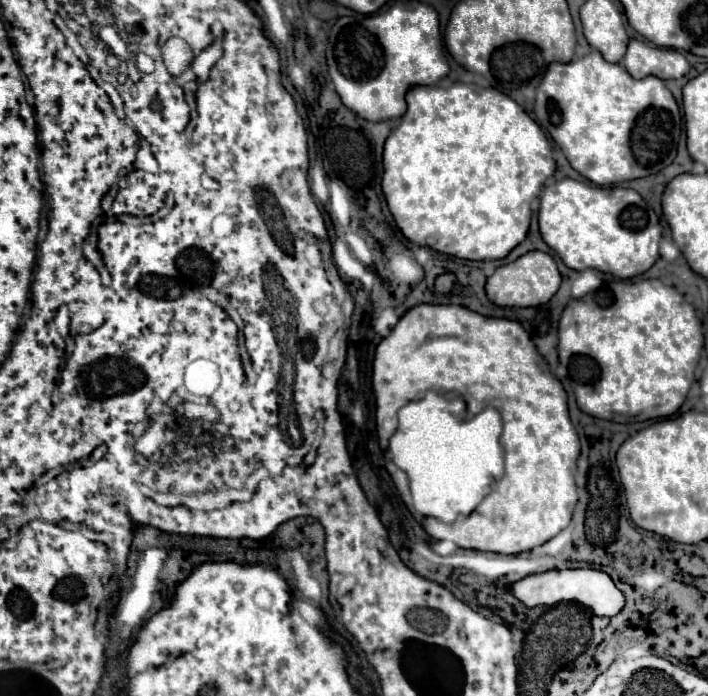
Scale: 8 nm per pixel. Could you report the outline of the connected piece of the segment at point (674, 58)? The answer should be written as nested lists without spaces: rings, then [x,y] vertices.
[[[638,39],[630,41],[622,65],[634,79],[644,79],[648,75],[660,79],[680,79],[690,69],[686,57],[680,51],[662,49]]]

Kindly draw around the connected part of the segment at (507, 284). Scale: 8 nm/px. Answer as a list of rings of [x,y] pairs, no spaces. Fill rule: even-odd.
[[[530,251],[522,257],[518,257],[516,261],[498,267],[494,271],[494,275],[488,277],[486,295],[492,303],[496,303],[500,307],[536,307],[536,305],[548,303],[554,297],[554,293],[560,287],[560,281],[562,281],[562,275],[560,275],[552,255],[548,255],[544,251]]]

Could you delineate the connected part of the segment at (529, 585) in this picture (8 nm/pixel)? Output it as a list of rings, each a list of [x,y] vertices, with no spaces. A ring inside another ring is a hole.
[[[586,567],[586,569],[566,569],[566,571],[556,571],[554,569],[554,571],[530,575],[530,577],[524,577],[520,581],[516,581],[512,585],[512,593],[526,607],[554,605],[554,603],[560,603],[560,601],[576,601],[576,603],[588,607],[598,617],[614,617],[626,605],[626,597],[622,595],[622,591],[618,591],[618,587],[610,579],[610,575],[606,575],[600,569],[592,569],[592,567]],[[522,589],[528,589],[528,595],[522,595]]]

